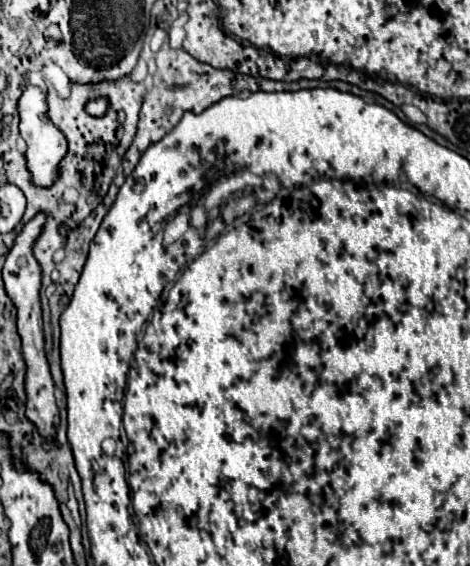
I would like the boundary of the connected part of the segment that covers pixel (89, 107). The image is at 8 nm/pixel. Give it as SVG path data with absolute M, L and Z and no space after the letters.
M105 97L91 99L91 101L85 105L85 111L87 111L89 115L93 115L93 117L101 117L101 115L105 115L107 109L109 109L109 99L105 99Z

